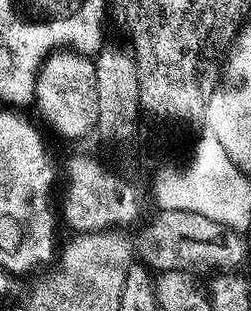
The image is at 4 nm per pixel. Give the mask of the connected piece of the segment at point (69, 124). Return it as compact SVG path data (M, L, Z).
M60 49L48 57L37 77L34 106L39 107L39 115L59 135L67 139L79 139L90 131L96 130L99 114L97 113L97 73L94 58L81 55L74 49Z

